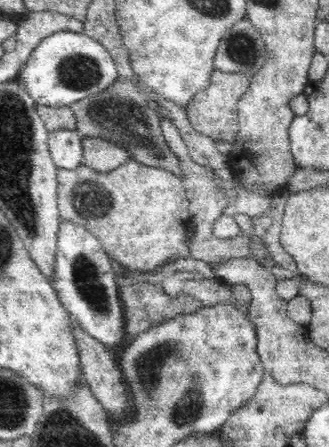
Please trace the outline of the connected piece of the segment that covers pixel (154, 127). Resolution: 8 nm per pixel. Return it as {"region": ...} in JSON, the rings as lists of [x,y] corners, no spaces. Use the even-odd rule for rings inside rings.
{"region":[[[117,78],[105,91],[76,101],[70,105],[70,108],[76,117],[76,130],[82,138],[107,138],[127,148],[130,159],[171,171],[182,179],[179,160],[164,138],[161,117],[148,106],[148,101],[140,94],[134,83]]]}

